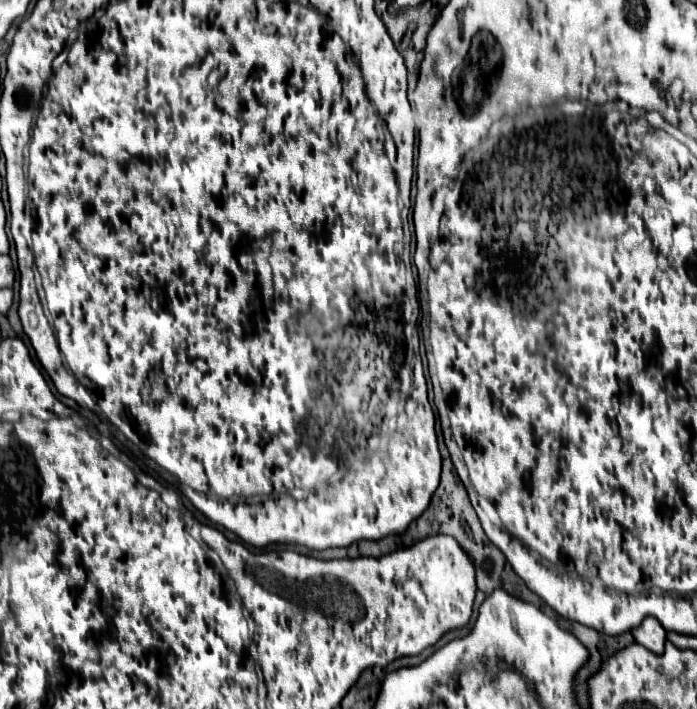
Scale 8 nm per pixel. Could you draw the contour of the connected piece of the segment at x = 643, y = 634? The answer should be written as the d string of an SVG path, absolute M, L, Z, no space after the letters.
M646 618L638 628L632 630L632 636L638 644L648 648L654 654L664 652L664 642L666 642L666 630L656 618Z

